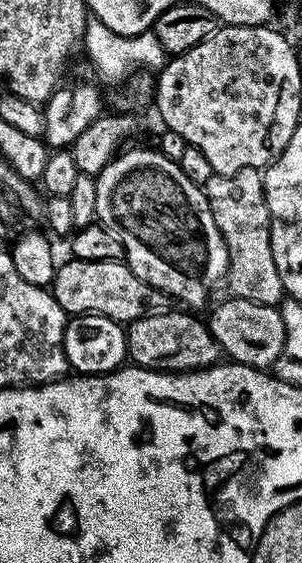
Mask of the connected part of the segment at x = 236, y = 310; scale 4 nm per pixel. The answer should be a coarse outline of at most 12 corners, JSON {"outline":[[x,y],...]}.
{"outline":[[227,296],[209,317],[230,361],[274,367],[285,348],[279,309]]}

